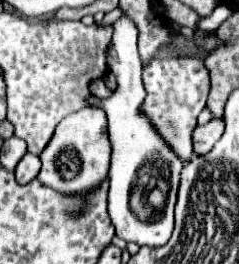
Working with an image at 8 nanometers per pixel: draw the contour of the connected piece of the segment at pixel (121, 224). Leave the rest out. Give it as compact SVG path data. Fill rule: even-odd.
M121 16L115 24L113 24L113 38L111 44L107 48L107 66L109 72L115 74L117 78L117 90L106 99L99 99L94 96L87 98L91 106L99 107L105 111L109 118L109 138L111 138L111 146L113 146L113 154L111 154L111 168L109 168L109 216L111 222L115 226L115 232L119 238L123 238L125 242L135 242L139 246L163 246L165 242L169 242L171 232L173 232L173 208L175 208L175 200L177 200L177 188L179 188L179 174L181 174L181 160L169 150L169 146L163 142L163 138L155 132L155 128L151 126L151 122L139 112L141 102L145 100L145 88L141 82L141 56L137 50L137 36L139 30L135 26L135 22L129 16ZM161 160L163 164L167 164L171 176L169 176L169 202L167 202L167 212L163 212L163 218L159 220L149 220L143 222L139 220L131 208L129 208L129 196L133 186L137 184L137 172L149 164L149 162L157 162Z

